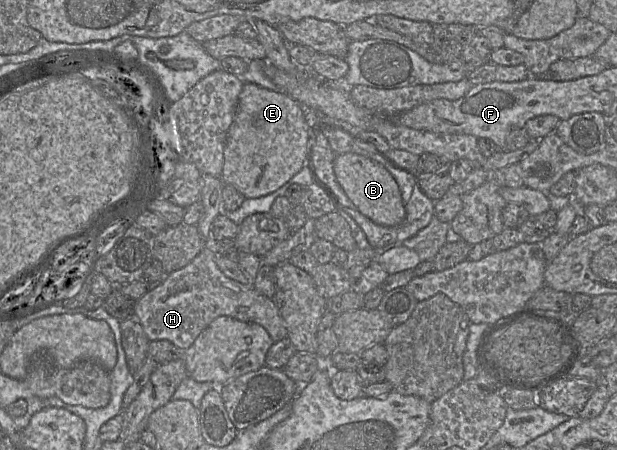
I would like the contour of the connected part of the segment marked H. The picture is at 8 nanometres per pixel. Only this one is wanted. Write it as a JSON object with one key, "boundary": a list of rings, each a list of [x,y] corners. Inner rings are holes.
{"boundary":[[[206,245],[188,265],[166,274],[160,285],[135,301],[133,316],[141,324],[149,341],[168,340],[185,351],[199,334],[219,316],[228,316],[243,322],[259,324],[268,332],[273,342],[287,337],[285,322],[274,300],[257,292],[253,285],[243,285],[226,277],[218,268],[215,256],[216,252],[212,245]]]}

